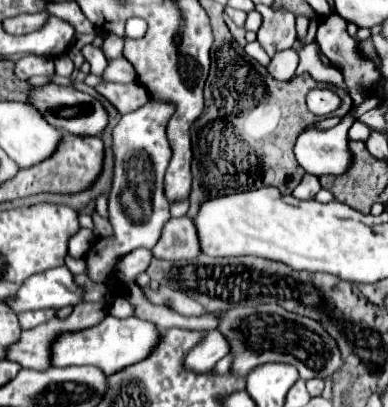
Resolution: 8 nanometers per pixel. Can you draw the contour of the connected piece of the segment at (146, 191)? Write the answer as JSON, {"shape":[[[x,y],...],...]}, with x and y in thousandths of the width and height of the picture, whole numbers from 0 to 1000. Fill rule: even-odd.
{"shape":[[[381,243],[381,253],[330,283],[314,283],[309,302],[294,317],[294,445],[289,474],[278,484],[284,548],[294,558],[294,582],[247,587],[222,622],[227,681],[247,695],[273,695],[289,676],[284,661],[294,641],[356,607],[392,612],[423,548],[438,538],[438,499],[418,464],[418,440],[428,405],[438,396],[438,356],[428,342],[428,307],[454,263],[443,253],[412,253],[407,243]]]}

